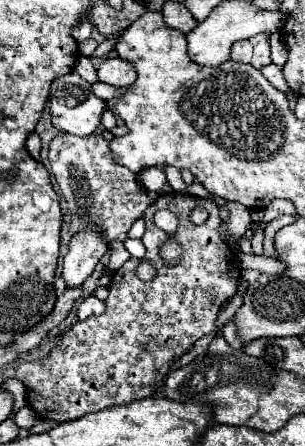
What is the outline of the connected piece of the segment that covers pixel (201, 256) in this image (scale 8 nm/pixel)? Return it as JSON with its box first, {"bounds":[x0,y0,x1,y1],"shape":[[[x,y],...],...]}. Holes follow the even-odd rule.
{"bounds":[16,193,240,423],"shape":[[[166,193],[166,195],[160,195],[142,213],[142,219],[146,223],[146,231],[142,235],[142,243],[146,247],[146,259],[158,269],[158,275],[148,283],[140,281],[136,277],[136,265],[140,261],[130,257],[112,275],[112,281],[108,287],[110,295],[104,301],[106,311],[102,315],[74,323],[70,331],[62,335],[62,339],[50,349],[46,357],[22,363],[16,369],[16,377],[26,385],[28,407],[36,413],[38,419],[62,423],[62,421],[84,417],[88,413],[102,411],[110,405],[120,405],[120,403],[130,403],[136,399],[152,397],[164,387],[164,381],[170,373],[172,363],[178,361],[186,351],[190,351],[192,345],[202,335],[216,331],[216,319],[218,319],[220,309],[236,295],[238,281],[240,281],[240,261],[238,261],[238,255],[220,237],[222,219],[218,215],[218,205],[212,199],[200,199],[188,193]],[[194,207],[206,207],[210,213],[208,221],[200,227],[192,225],[188,219],[188,213]],[[158,209],[170,209],[178,217],[178,229],[172,235],[172,239],[182,247],[182,257],[176,265],[168,265],[160,257],[160,247],[170,237],[164,231],[160,231],[152,221],[152,215]]]}

